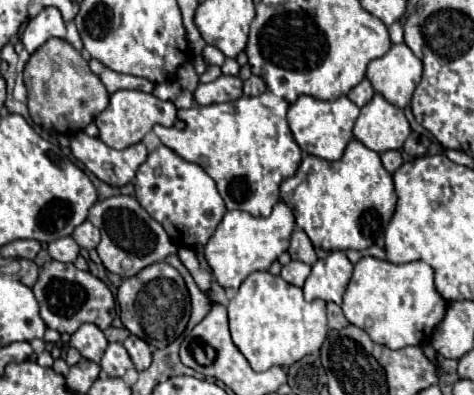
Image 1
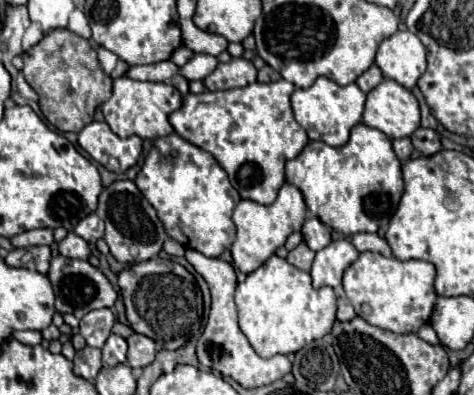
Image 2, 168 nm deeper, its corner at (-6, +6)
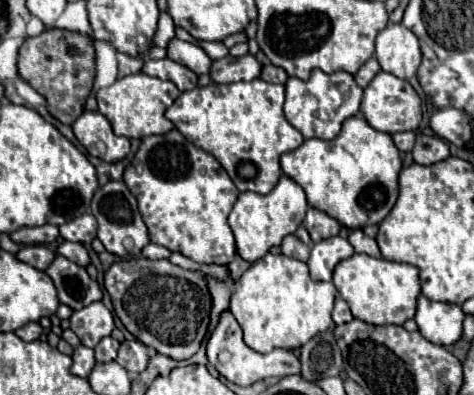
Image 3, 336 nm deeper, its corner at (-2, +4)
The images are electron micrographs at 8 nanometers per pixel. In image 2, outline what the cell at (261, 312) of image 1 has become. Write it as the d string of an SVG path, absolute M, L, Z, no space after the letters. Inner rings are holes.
M271 256L237 286L235 304L239 310L239 328L261 358L275 354L295 354L303 344L323 338L331 332L337 312L337 296L331 288L315 290L309 272L291 266L285 258Z

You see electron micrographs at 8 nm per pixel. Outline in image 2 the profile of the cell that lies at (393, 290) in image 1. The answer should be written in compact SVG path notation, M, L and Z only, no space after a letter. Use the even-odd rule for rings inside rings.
M363 252L349 268L347 272L343 272L343 290L347 300L353 304L357 316L365 318L369 324L379 326L383 330L391 330L397 334L407 334L407 332L417 332L423 324L429 322L431 310L435 306L437 294L433 288L433 280L435 280L435 266L423 260L407 260L401 262L397 258L385 258L377 252ZM363 306L369 306L369 312L363 312Z

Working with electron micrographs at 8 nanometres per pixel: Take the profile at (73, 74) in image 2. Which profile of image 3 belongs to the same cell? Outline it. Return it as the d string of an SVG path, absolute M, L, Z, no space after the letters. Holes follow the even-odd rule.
M51 28L35 38L25 38L19 48L19 76L47 100L47 110L65 126L85 112L85 102L91 96L95 80L95 50L87 36L79 32Z

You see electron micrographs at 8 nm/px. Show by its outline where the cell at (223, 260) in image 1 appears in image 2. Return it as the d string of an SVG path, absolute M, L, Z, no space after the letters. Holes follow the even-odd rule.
M285 182L279 190L279 196L273 204L265 206L253 200L241 200L233 212L233 222L237 226L237 236L235 242L231 246L231 256L233 256L233 264L235 268L239 268L241 272L249 274L255 270L255 266L259 268L265 260L269 260L275 250L279 246L285 244L287 236L291 232L299 232L303 222L307 218L307 206L303 200L303 194L297 186Z

